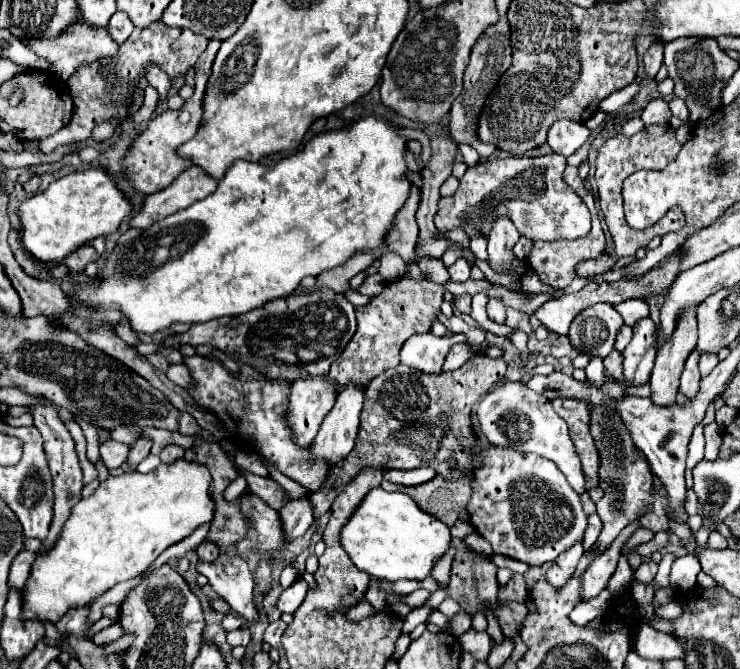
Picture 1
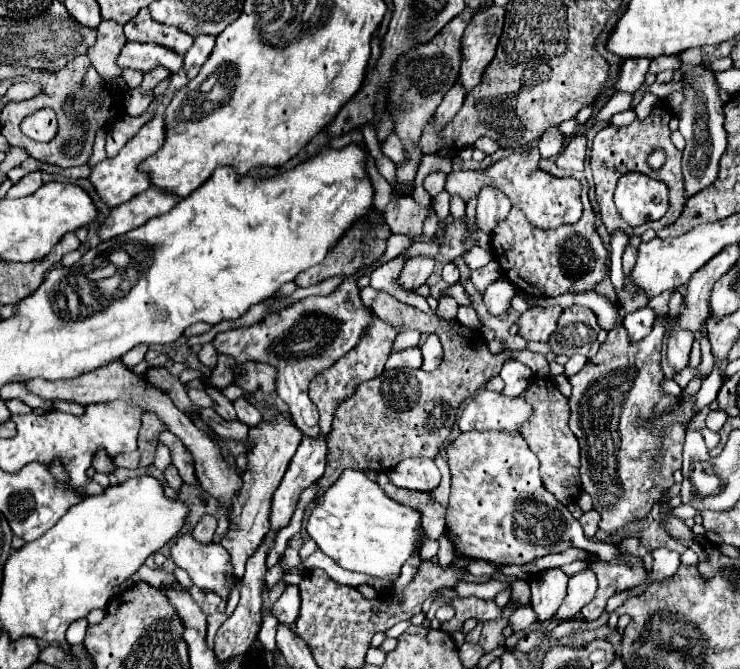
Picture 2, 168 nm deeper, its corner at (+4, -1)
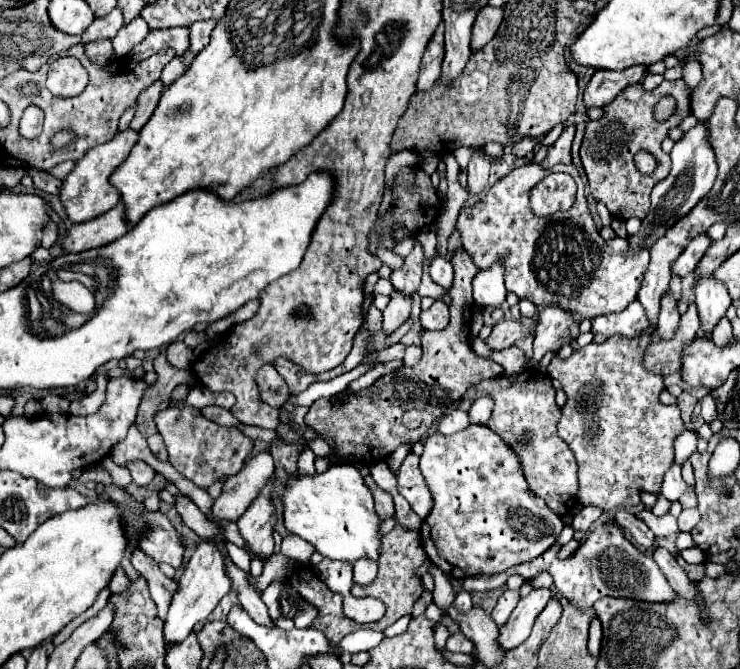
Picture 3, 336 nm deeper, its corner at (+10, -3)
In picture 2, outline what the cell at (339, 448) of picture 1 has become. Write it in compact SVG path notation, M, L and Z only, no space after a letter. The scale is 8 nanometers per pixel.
M316 436L316 440L304 438L298 446L298 452L294 454L282 484L278 486L274 498L272 498L272 516L270 524L272 530L284 528L298 504L298 498L304 488L312 486L326 470L326 458L328 458L328 436Z

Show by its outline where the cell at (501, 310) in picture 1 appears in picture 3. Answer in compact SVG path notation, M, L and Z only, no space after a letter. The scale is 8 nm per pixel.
M496 260L490 268L478 270L478 274L472 280L474 288L474 304L488 308L488 306L500 306L506 300L506 288L504 288L504 260Z

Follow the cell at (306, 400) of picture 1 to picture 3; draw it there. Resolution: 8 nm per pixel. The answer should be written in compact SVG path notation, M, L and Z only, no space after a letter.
M200 542L194 556L184 568L182 578L178 580L178 590L170 602L170 610L164 618L164 638L166 646L172 646L174 642L184 642L188 634L192 632L194 624L200 620L206 620L208 614L216 608L220 598L230 592L230 578L224 572L224 558L216 544L212 542Z

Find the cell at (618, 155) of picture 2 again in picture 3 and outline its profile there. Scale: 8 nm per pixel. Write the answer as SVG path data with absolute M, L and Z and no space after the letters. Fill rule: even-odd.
M664 80L660 86L656 86L650 92L644 90L642 84L634 84L626 86L626 90L622 90L622 94L618 94L618 98L614 98L614 102L610 102L610 106L604 106L602 110L604 116L600 120L592 120L586 124L580 148L580 158L588 176L588 188L594 200L604 202L612 216L624 220L632 216L644 218L650 212L650 192L654 184L670 174L670 156L662 152L660 144L668 136L668 132L676 128L690 114L690 88L686 86L684 80L674 80L674 82ZM666 94L672 94L678 102L676 114L668 122L656 122L652 118L652 110L656 102ZM620 128L622 134L628 138L628 142L624 144L620 144ZM640 150L650 152L656 160L656 170L650 176L644 176L640 170L636 170L634 156Z

